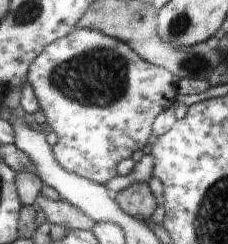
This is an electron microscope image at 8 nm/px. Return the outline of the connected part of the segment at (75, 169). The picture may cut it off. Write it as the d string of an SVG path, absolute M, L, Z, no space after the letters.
M77 27L73 34L69 34L67 37L60 38L51 45L47 45L42 56L34 62L34 66L30 70L29 83L33 85L39 97L44 115L46 116L47 126L51 126L51 130L58 136L57 143L52 146L52 153L55 160L67 172L103 186L106 186L111 178L115 178L115 175L117 175L117 165L122 160L131 159L135 150L145 148L145 144L151 138L151 124L153 124L153 120L157 118L159 112L163 112L165 108L169 108L175 102L175 94L177 94L175 88L173 88L173 76L169 74L168 70L154 63L149 64L146 59L135 54L135 51L121 39L115 38L113 35L103 34L100 30L92 29L91 27Z

